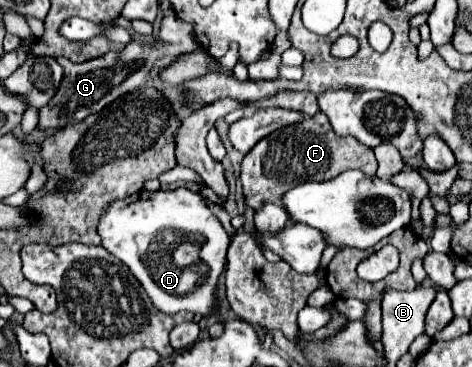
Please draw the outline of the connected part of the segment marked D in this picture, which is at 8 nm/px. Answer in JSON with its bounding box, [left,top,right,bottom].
[97,187,229,315]

